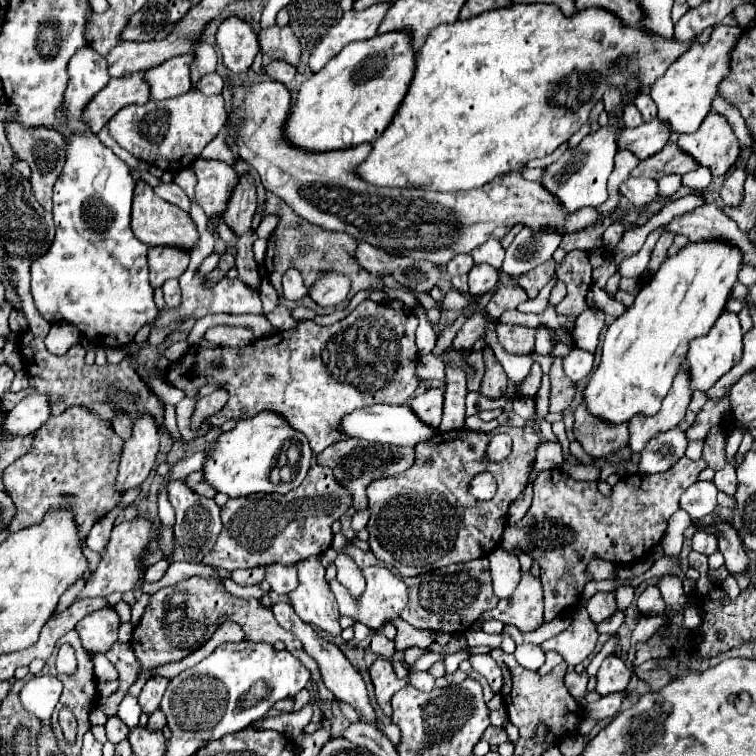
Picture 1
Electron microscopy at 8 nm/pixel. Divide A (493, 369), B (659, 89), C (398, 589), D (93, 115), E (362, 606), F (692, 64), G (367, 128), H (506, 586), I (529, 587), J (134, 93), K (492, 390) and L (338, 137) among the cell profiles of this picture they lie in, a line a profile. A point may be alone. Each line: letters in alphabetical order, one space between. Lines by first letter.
A K
B F
C E
D J
G L
H
I

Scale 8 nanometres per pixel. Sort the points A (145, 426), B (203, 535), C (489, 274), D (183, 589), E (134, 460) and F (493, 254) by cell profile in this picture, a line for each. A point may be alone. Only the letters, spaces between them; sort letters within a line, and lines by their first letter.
A E
B
C
D
F

